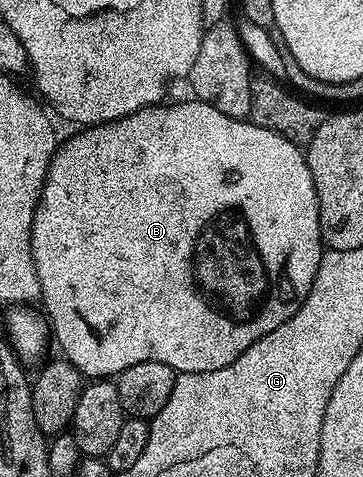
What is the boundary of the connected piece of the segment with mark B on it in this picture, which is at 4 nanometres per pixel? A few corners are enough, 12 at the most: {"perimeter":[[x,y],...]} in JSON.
{"perimeter":[[143,107],[51,157],[80,375],[225,369],[325,244],[304,148]]}

